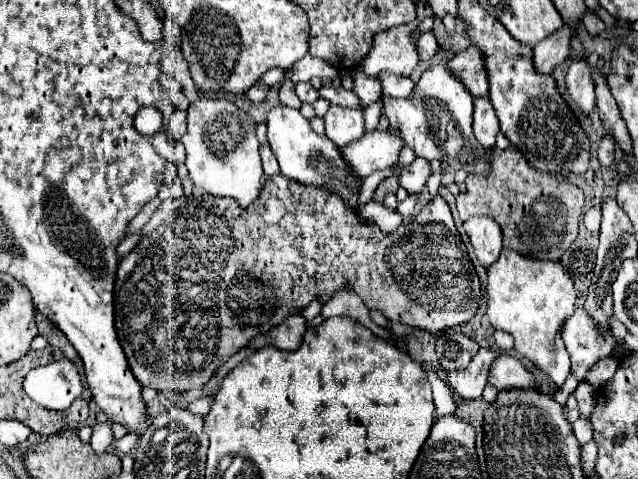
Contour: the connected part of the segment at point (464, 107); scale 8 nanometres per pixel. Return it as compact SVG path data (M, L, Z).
M438 64L420 74L420 80L414 86L414 92L408 98L394 100L392 96L382 94L382 114L390 120L390 130L398 130L406 146L414 150L416 156L426 160L442 160L450 168L464 168L468 174L490 170L486 162L484 148L472 134L472 96L466 86L448 72L446 64Z

